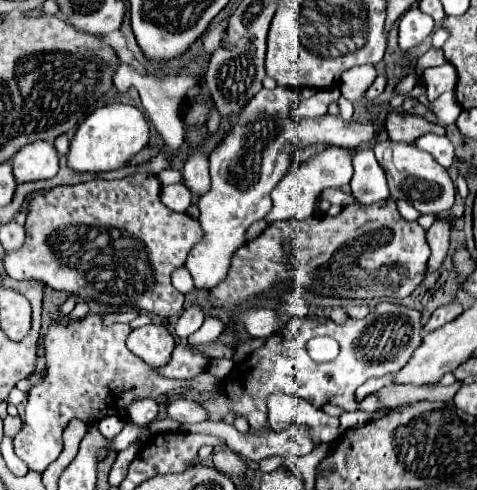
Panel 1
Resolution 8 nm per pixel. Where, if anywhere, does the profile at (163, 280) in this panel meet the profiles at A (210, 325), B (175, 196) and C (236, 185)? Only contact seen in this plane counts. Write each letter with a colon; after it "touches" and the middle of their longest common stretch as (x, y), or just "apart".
A: apart
B: touches (166, 206)
C: touches (197, 243)

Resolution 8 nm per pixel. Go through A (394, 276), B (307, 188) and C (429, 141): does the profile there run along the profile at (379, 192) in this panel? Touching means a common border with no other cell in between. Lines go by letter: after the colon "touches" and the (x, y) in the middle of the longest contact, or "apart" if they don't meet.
A: touches (372, 203)
B: touches (352, 167)
C: apart

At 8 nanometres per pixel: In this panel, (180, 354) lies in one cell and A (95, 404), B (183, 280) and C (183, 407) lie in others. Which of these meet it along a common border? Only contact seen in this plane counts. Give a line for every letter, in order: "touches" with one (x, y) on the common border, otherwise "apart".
A: touches (178, 378)
B: apart
C: apart

